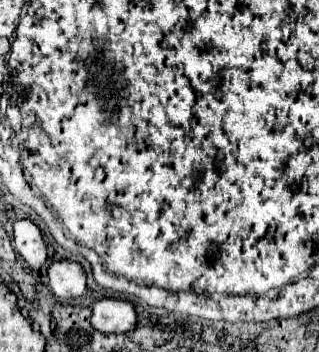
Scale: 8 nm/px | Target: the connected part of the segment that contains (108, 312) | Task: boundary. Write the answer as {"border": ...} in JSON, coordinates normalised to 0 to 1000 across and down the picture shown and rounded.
{"border":[[[313,849],[288,878],[288,929],[313,946],[401,946],[426,929],[426,884],[401,855]]]}

